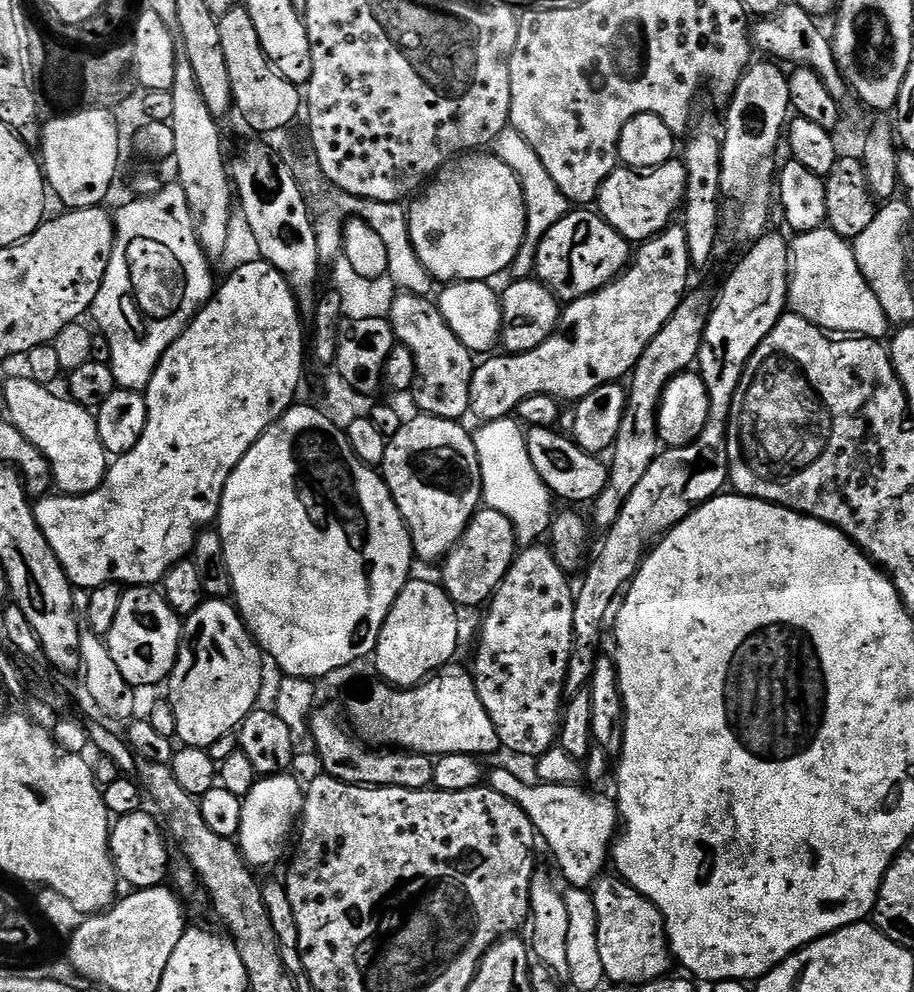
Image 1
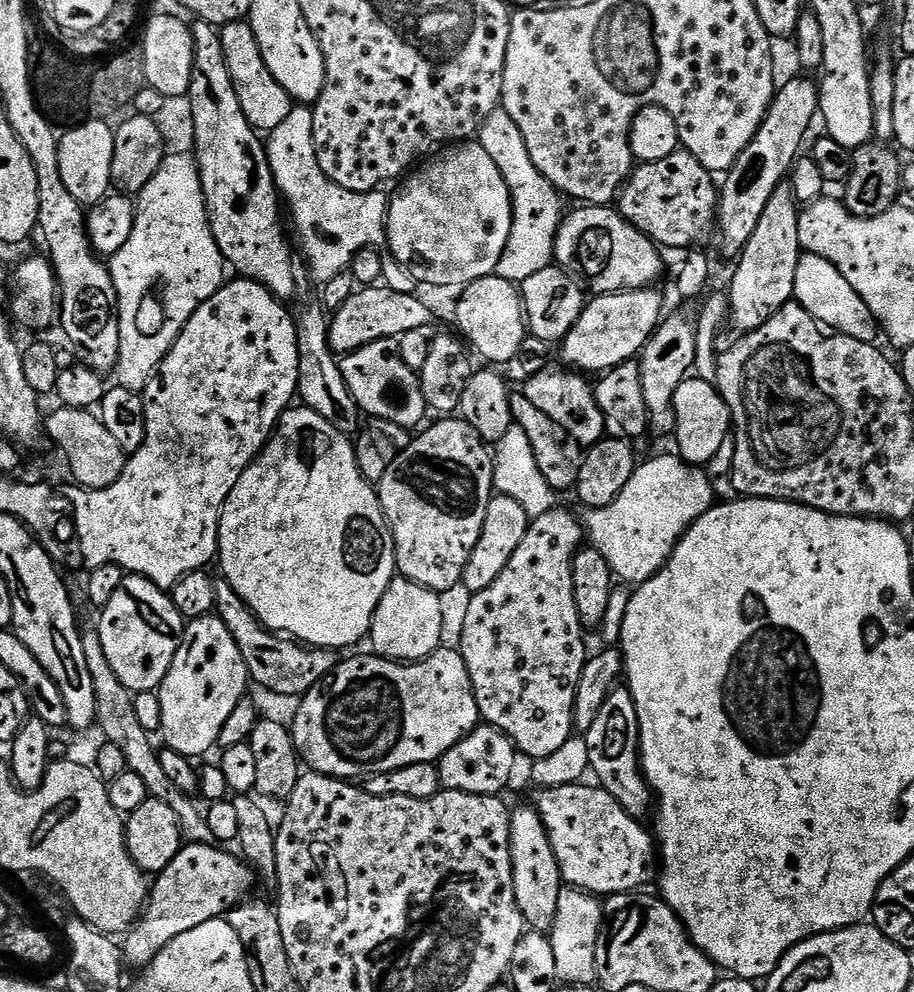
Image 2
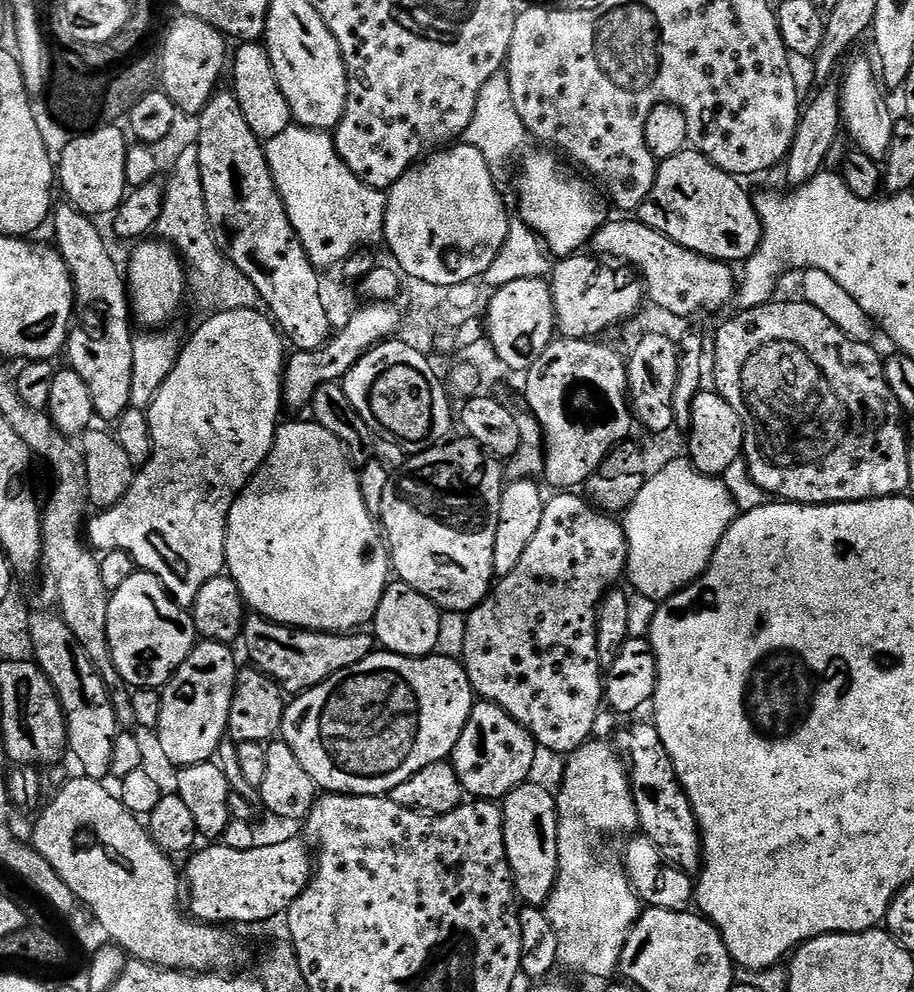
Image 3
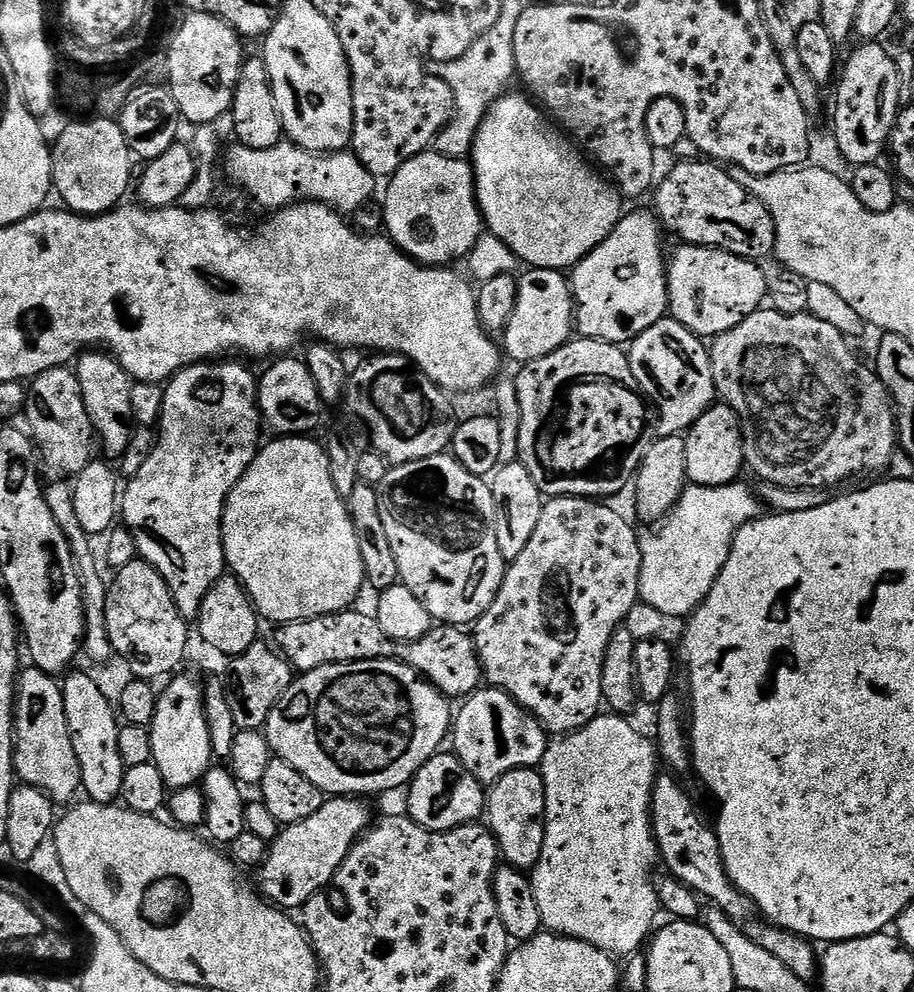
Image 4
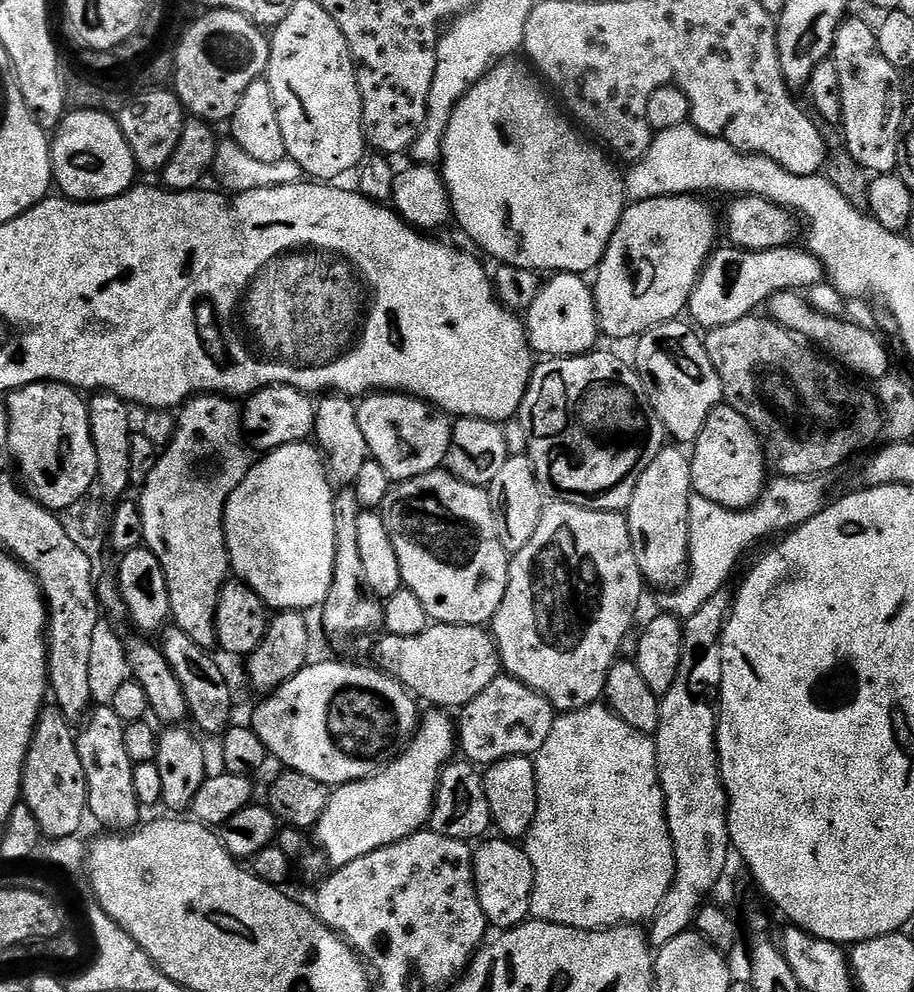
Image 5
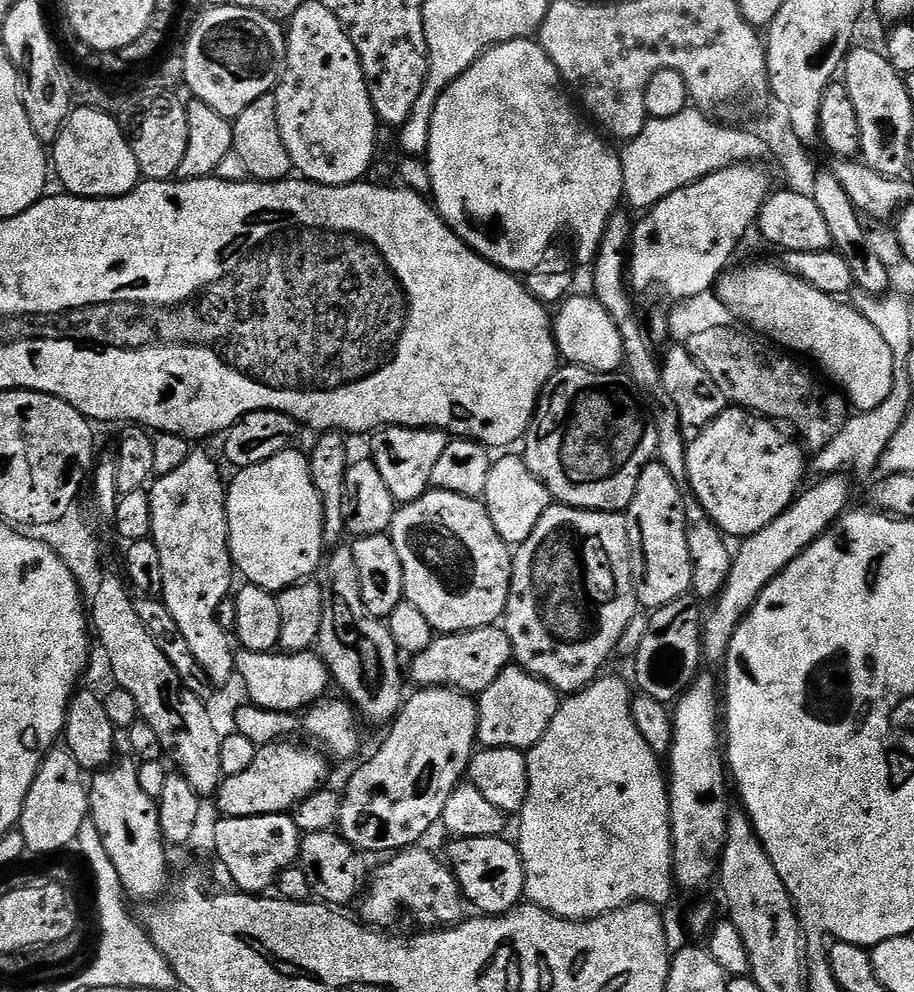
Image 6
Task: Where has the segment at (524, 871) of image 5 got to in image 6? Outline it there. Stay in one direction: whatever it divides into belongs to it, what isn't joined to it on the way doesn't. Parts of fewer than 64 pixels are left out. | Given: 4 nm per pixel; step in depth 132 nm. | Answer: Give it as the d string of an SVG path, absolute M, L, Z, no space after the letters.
M461 836L451 841L446 859L452 866L452 872L464 891L465 901L477 909L477 913L486 916L500 916L511 912L525 899L524 863L519 847L504 836L483 836L470 838Z

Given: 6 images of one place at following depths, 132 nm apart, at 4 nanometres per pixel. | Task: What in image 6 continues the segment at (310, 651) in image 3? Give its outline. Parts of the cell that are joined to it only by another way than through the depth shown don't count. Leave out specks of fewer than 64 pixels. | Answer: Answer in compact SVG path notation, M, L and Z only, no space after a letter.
M488 624L469 632L449 632L437 635L426 650L415 653L412 660L412 680L420 688L457 688L460 692L479 694L513 663L512 643L503 627Z

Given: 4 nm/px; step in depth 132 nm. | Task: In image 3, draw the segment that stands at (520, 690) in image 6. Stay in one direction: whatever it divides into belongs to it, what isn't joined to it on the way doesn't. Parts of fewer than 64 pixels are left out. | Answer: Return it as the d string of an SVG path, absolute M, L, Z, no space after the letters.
M488 700L473 703L472 713L454 746L450 763L469 797L503 801L508 793L529 779L536 764L538 745L510 714Z

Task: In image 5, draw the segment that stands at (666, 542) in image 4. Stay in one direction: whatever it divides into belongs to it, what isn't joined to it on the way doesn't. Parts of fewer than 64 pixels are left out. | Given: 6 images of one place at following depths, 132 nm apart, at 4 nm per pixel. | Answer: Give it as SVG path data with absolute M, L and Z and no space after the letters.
M777 475L776 480L769 479L754 504L748 508L734 509L718 506L718 502L710 502L710 498L702 498L693 495L690 502L690 522L688 523L688 567L686 569L686 579L683 584L675 590L668 590L663 593L660 604L665 613L675 616L677 619L685 620L694 615L699 607L704 606L714 594L725 589L724 582L728 575L736 568L736 563L740 560L740 555L747 550L751 544L756 544L759 540L764 540L767 536L772 536L775 532L779 534L795 530L800 525L810 522L826 507L824 500L824 484L820 478L801 478L798 476Z

